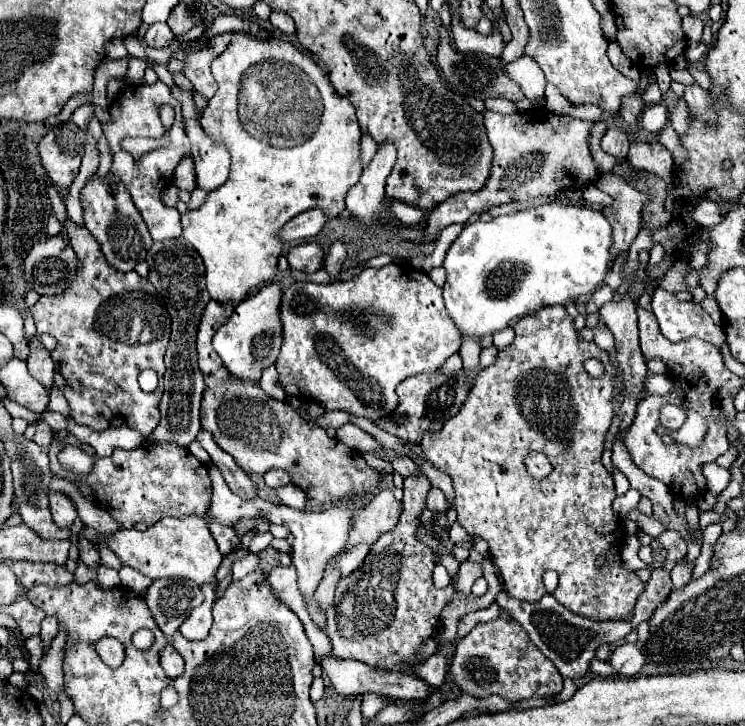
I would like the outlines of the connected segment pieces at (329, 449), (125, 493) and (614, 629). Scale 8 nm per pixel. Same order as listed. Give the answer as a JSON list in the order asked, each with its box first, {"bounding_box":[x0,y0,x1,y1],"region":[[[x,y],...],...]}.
[{"bounding_box":[198,300,376,506],"region":[[[210,300],[198,324],[198,366],[206,382],[200,408],[202,428],[212,432],[220,448],[232,454],[236,464],[240,464],[248,474],[264,474],[272,468],[282,468],[290,474],[292,484],[302,488],[306,496],[326,506],[340,496],[348,496],[352,492],[360,492],[360,488],[372,486],[372,482],[376,480],[376,472],[368,468],[360,452],[348,448],[346,444],[338,444],[338,440],[330,438],[324,428],[306,422],[286,402],[268,398],[258,384],[230,380],[228,370],[210,344],[216,328],[220,328],[220,324],[224,324],[230,314],[232,312],[228,312],[228,308],[216,304],[216,300]]]},{"bounding_box":[78,442,212,528],"region":[[[146,442],[144,446],[132,448],[132,452],[114,448],[110,456],[96,458],[94,470],[86,478],[78,480],[92,488],[96,504],[100,504],[100,508],[104,508],[124,528],[132,528],[136,522],[152,526],[164,516],[208,516],[212,498],[208,466],[192,456],[188,448],[170,442]]]},{"bounding_box":[496,592,632,678],"region":[[[500,592],[496,596],[496,602],[508,610],[508,614],[522,624],[522,628],[528,632],[530,640],[540,648],[540,652],[558,668],[558,672],[566,678],[582,678],[588,668],[590,668],[590,660],[594,658],[594,652],[598,646],[606,644],[618,644],[626,634],[632,632],[630,626],[630,618],[622,618],[622,620],[590,620],[584,616],[578,616],[574,612],[570,612],[568,608],[560,606],[552,594],[546,594],[542,600],[538,602],[520,602],[520,600],[512,600],[510,596],[506,596],[504,592]]]}]

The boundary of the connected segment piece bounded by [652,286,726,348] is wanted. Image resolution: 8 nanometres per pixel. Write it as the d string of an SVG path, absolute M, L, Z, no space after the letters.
M660 286L652 296L652 310L660 324L660 332L672 342L680 342L690 336L698 336L716 348L726 342L724 330L718 328L698 304L680 302Z

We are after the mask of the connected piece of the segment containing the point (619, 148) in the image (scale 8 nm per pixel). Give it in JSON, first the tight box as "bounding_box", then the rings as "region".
{"bounding_box":[602,128,630,160],"region":[[[608,128],[606,134],[602,136],[602,150],[616,156],[618,160],[620,156],[628,156],[628,148],[630,148],[630,140],[622,128]]]}

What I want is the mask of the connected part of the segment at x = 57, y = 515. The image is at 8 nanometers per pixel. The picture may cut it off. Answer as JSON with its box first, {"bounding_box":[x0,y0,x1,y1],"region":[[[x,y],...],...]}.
{"bounding_box":[50,492,76,528],"region":[[[50,492],[50,512],[58,528],[70,528],[76,520],[76,508],[72,508],[72,502],[68,502],[66,496],[60,496],[58,492]]]}

